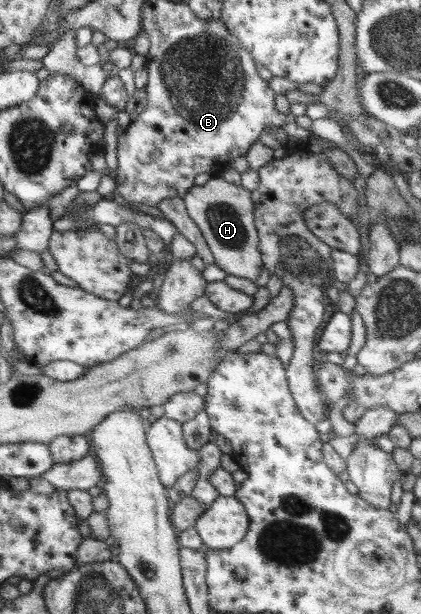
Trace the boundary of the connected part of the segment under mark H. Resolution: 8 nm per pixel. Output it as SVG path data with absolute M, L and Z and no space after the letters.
M211 177L202 186L194 184L182 198L189 217L194 219L214 255L214 263L229 275L257 281L264 263L258 248L251 192L222 177Z

